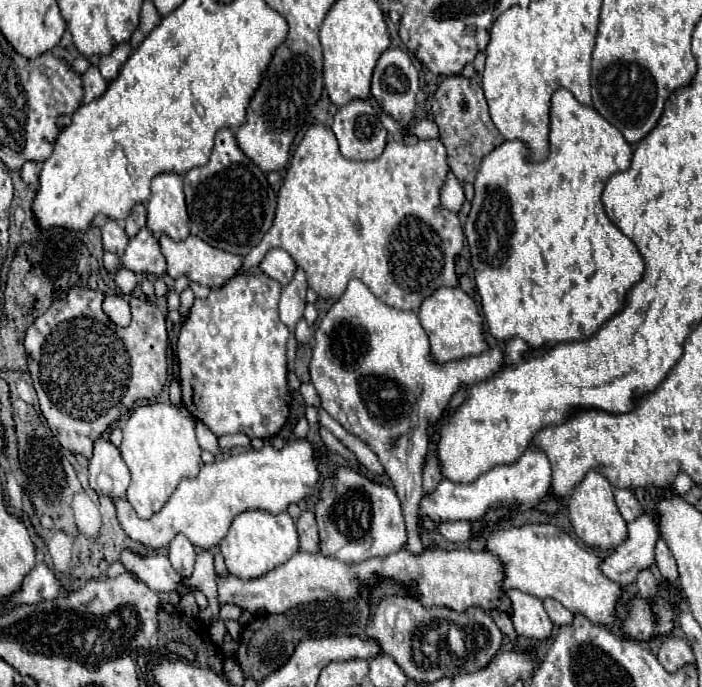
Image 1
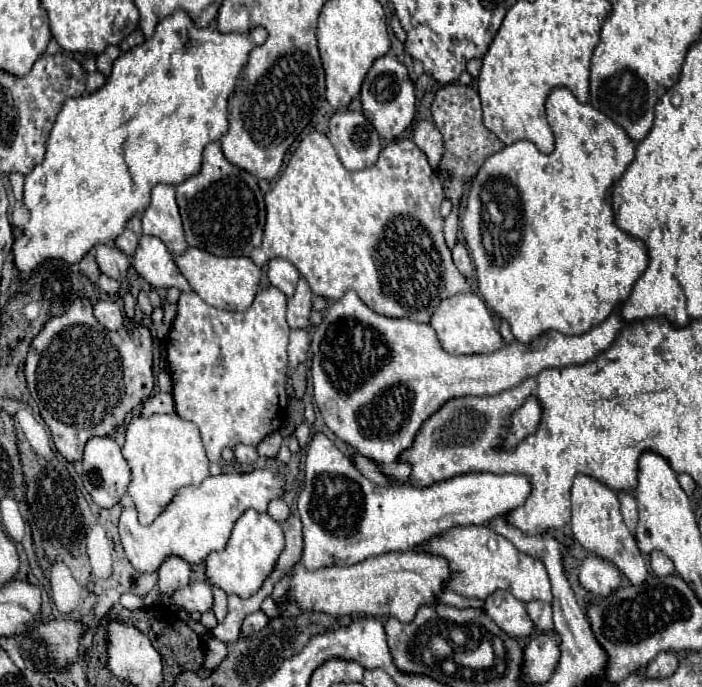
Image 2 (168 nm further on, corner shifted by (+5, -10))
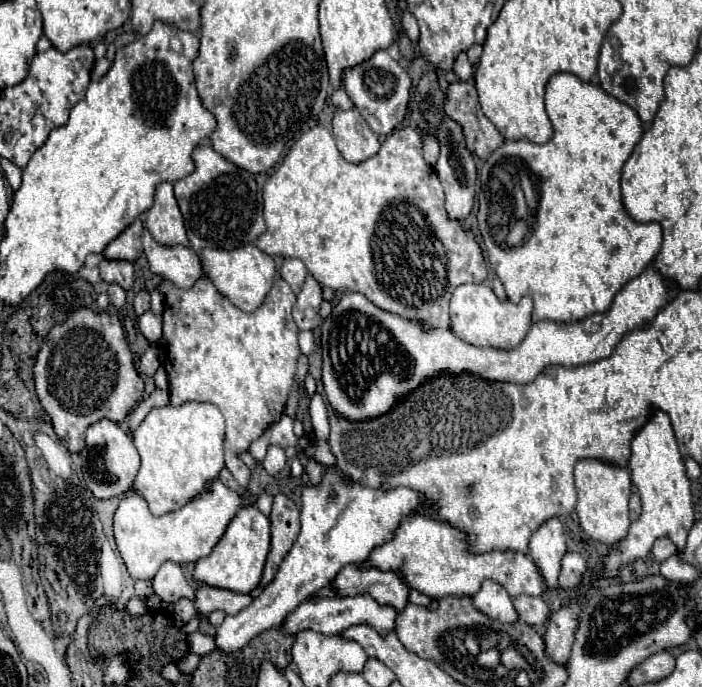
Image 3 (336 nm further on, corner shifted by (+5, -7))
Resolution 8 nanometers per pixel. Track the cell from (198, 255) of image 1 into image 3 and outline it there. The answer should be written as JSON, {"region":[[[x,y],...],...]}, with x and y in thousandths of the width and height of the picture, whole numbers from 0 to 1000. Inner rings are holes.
{"region":[[[353,354],[348,360],[319,365],[319,362],[293,362],[288,368],[288,386],[291,397],[305,409],[311,424],[322,429],[336,447],[342,447],[350,456],[365,453],[379,429],[387,421],[390,400],[393,400],[393,383],[385,371],[373,368],[362,354]]]}

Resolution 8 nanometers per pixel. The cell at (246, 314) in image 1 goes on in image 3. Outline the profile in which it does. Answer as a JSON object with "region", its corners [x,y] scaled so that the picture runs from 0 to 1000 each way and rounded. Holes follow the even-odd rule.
{"region":[[[296,403],[282,406],[271,421],[256,421],[242,409],[231,409],[225,415],[225,424],[234,429],[234,482],[228,496],[228,525],[242,555],[242,590],[251,592],[262,590],[265,584],[299,584],[313,592],[322,610],[322,680],[333,691],[339,706],[350,712],[359,686],[345,674],[342,662],[353,656],[356,645],[368,639],[382,619],[399,610],[419,557],[422,525],[427,520],[425,476],[416,464],[416,444],[422,441],[422,429],[413,415],[402,403],[396,403],[379,438],[362,456],[348,456],[325,432],[319,432]]]}

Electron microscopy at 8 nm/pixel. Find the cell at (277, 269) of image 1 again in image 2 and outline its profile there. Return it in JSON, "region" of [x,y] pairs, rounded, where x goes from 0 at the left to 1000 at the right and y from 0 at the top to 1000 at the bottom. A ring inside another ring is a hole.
{"region":[[[387,376],[382,381],[382,408],[390,419],[402,422],[410,434],[413,428],[419,428],[419,416],[425,410],[427,399],[425,393],[405,376]]]}

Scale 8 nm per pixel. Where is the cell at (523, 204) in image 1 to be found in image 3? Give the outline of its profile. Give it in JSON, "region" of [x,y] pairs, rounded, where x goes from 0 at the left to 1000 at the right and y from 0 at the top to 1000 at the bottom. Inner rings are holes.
{"region":[[[792,106],[778,124],[778,164],[789,185],[789,199],[781,208],[764,211],[755,205],[718,205],[692,231],[684,249],[684,278],[678,284],[684,293],[681,330],[689,351],[689,368],[695,371],[704,397],[715,406],[724,435],[738,441],[738,435],[755,429],[761,435],[761,467],[783,464],[815,470],[869,450],[875,429],[895,409],[909,403],[940,368],[943,330],[934,322],[903,322],[886,295],[886,243],[917,197],[915,176],[897,153],[866,138],[855,121],[829,118],[815,106]],[[744,255],[766,255],[769,261],[764,330],[744,357],[726,360],[721,354],[721,342],[735,325],[735,278]]]}

